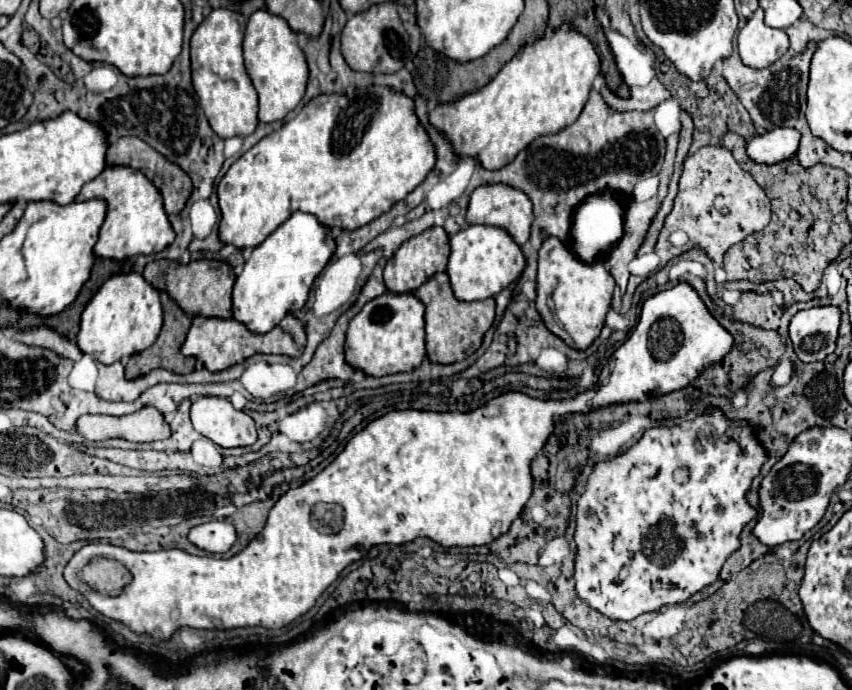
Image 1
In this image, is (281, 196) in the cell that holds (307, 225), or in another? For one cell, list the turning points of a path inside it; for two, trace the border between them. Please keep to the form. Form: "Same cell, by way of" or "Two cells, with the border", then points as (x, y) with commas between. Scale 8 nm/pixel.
Two cells, with the border (254, 249), (262, 244), (280, 224), (288, 220), (294, 212), (305, 212), (306, 214), (314, 215), (322, 226), (333, 231)

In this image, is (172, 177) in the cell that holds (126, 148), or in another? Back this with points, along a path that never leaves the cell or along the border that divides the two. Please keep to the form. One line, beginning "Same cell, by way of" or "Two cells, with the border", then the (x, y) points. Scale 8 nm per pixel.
Same cell, by way of (160, 161)

